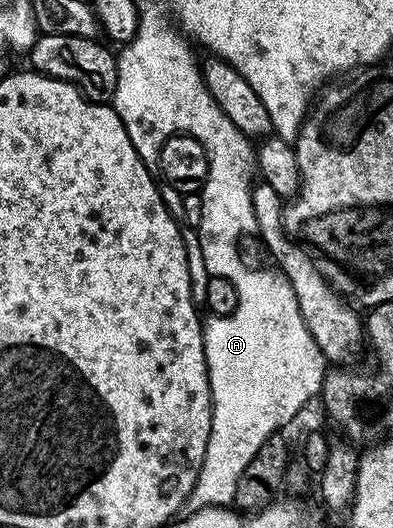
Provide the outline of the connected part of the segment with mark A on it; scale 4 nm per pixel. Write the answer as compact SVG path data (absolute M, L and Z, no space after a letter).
M142 23L136 32L136 40L129 41L127 45L119 50L116 58L116 66L118 67L118 87L114 91L110 102L116 114L122 119L122 123L126 127L126 135L130 135L130 143L134 143L134 151L138 151L138 155L142 159L142 163L149 167L156 167L160 164L160 152L166 143L166 139L175 137L178 133L187 133L189 137L198 139L198 143L202 143L202 147L208 153L208 178L204 184L204 188L200 193L202 199L202 219L198 226L200 232L200 257L204 260L205 274L208 277L221 277L222 279L230 279L230 283L234 283L234 291L238 291L238 307L234 307L234 311L228 317L209 316L203 322L204 330L204 354L206 355L206 363L208 364L208 382L212 388L212 434L210 435L210 443L206 447L206 459L202 463L202 471L198 475L196 485L192 489L192 493L188 496L186 505L189 510L209 509L211 505L222 505L225 507L231 506L234 502L234 491L238 487L238 475L242 475L242 471L246 471L246 467L250 463L250 459L254 459L254 455L258 455L258 447L262 447L262 443L266 443L268 437L273 436L283 427L287 421L292 421L300 413L300 408L311 399L312 396L319 394L324 387L324 375L326 372L326 360L318 343L314 343L314 339L310 335L310 331L306 327L306 323L302 319L302 311L298 311L298 299L294 295L294 291L290 287L290 283L284 278L283 273L275 268L269 269L248 269L246 262L240 258L240 249L236 246L236 240L239 237L244 237L247 233L250 235L256 233L256 219L254 217L254 203L252 202L252 191L254 188L254 180L252 181L252 173L254 177L254 145L249 138L244 136L244 133L238 129L223 113L222 109L215 102L214 97L207 90L207 85L204 82L204 77L201 73L201 62L196 62L196 57L192 54L192 49L188 46L188 41L175 29L172 25L148 25Z

